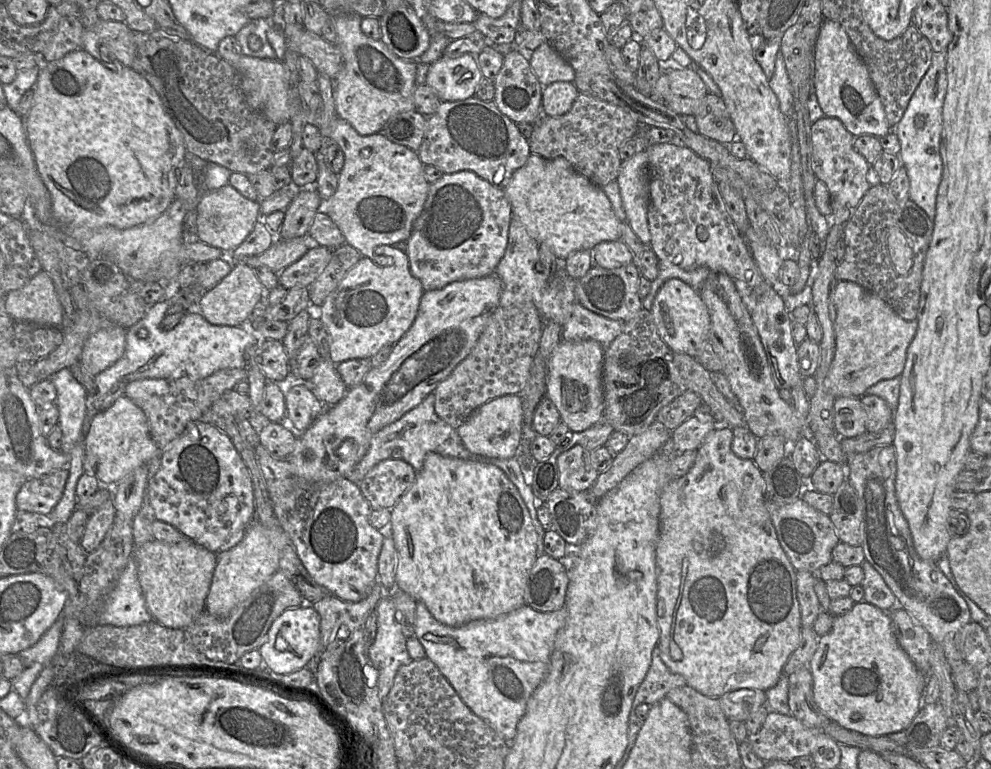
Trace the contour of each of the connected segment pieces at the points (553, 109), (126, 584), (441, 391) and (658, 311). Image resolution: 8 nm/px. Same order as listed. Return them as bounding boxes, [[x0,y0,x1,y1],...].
[[542,81,579,116],[97,556,152,627],[433,302,543,430],[650,278,710,357]]

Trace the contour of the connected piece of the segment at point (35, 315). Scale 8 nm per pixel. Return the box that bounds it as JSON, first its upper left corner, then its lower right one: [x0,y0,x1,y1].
[3,270,62,328]

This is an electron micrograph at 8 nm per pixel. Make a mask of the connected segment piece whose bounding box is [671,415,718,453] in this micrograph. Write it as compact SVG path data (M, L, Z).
M692 415L671 432L674 452L697 450L706 436L717 427L718 423L715 421L701 422Z

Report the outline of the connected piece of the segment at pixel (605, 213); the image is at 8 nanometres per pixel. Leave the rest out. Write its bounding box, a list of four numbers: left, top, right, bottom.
[504,153,621,266]

